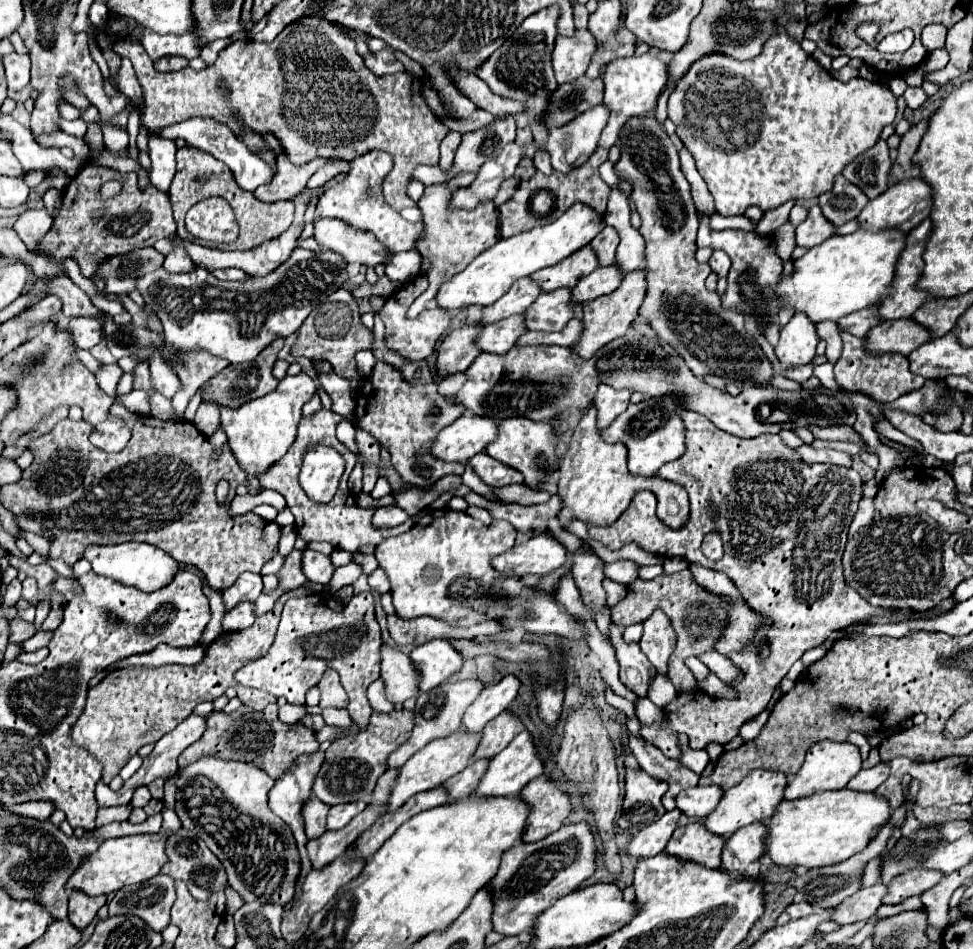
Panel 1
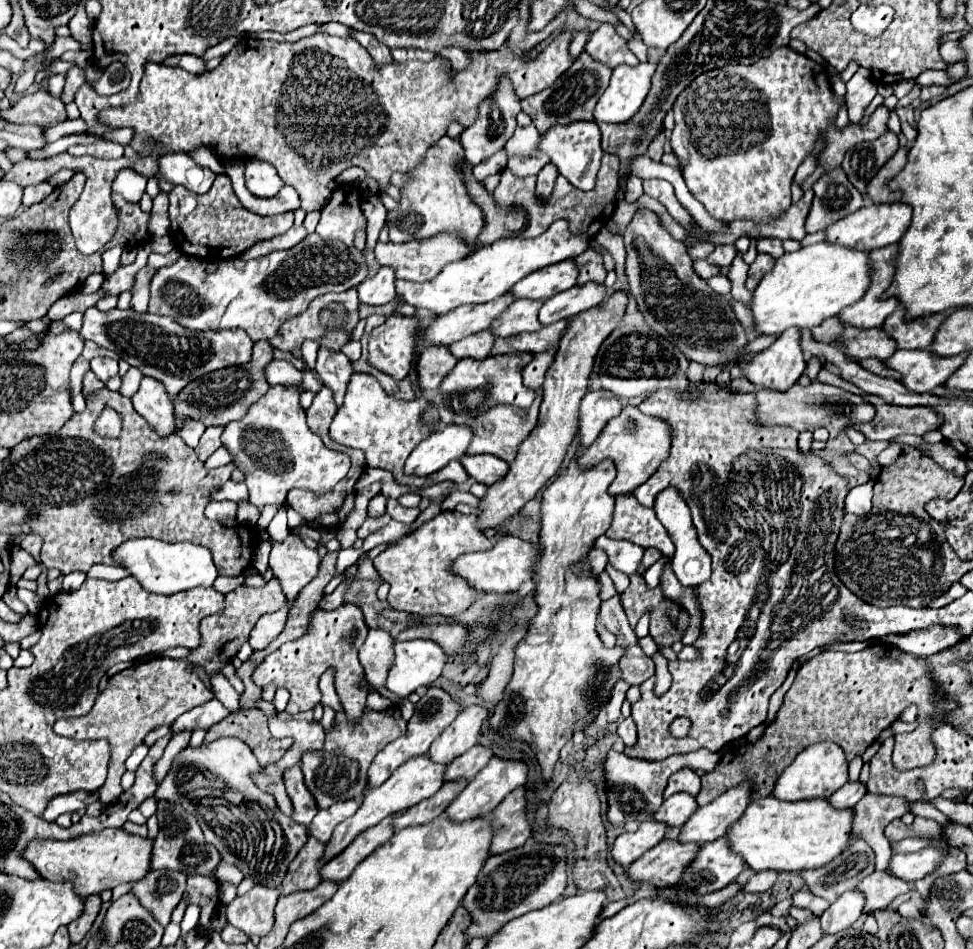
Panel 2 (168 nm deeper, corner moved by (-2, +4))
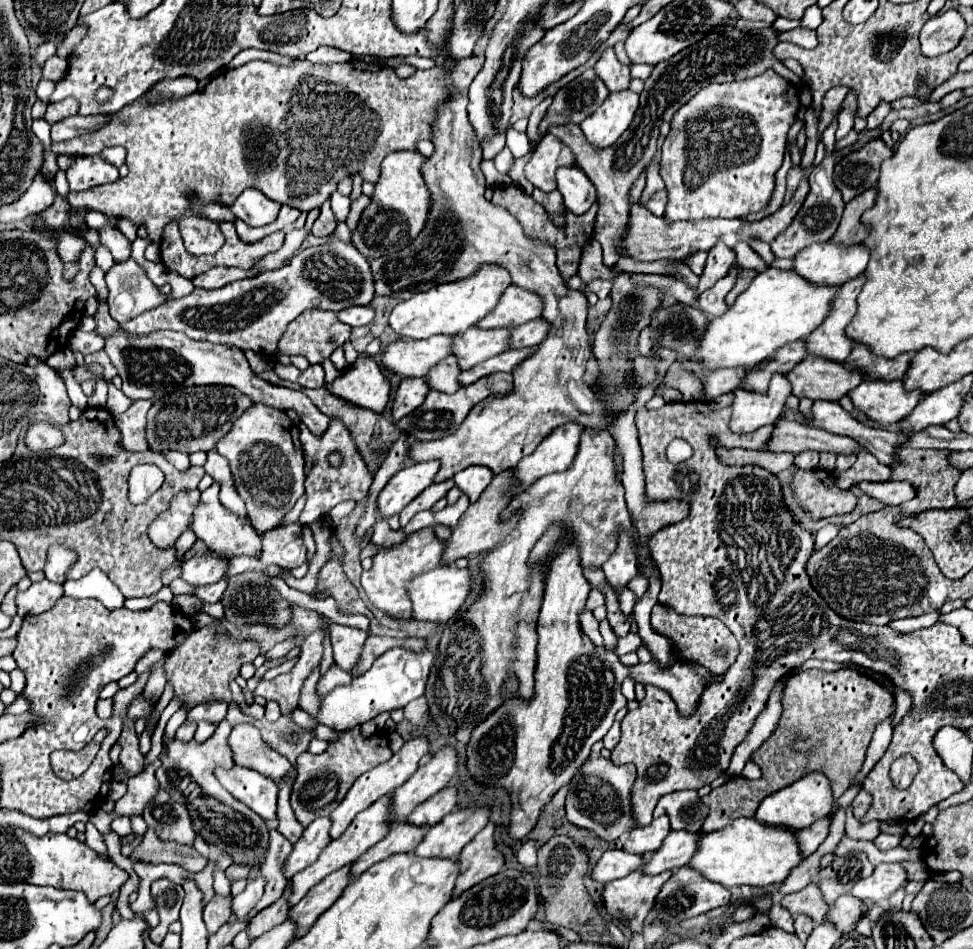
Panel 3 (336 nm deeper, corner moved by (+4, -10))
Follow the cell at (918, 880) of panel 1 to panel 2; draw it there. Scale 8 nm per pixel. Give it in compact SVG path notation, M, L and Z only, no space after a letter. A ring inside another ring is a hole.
M874 872L872 876L864 878L860 882L860 892L864 894L866 898L866 906L864 906L864 912L876 912L880 908L886 908L888 904L892 904L892 900L900 894L906 894L912 884L900 880L900 878L892 878L890 874L884 874L884 872Z

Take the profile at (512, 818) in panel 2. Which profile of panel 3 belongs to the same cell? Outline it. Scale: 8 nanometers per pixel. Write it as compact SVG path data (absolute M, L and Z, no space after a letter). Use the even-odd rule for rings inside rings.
M488 822L476 836L470 840L464 850L460 852L458 860L462 864L462 872L456 880L454 896L462 894L462 890L472 888L474 884L482 882L488 876L498 874L504 868L504 854L496 850L494 842L496 824Z

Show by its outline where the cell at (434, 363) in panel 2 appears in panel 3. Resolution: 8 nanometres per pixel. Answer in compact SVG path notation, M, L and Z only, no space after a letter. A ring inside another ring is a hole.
M402 378L394 404L392 404L392 418L398 422L400 418L408 416L416 408L422 406L422 400L430 392L424 378Z

